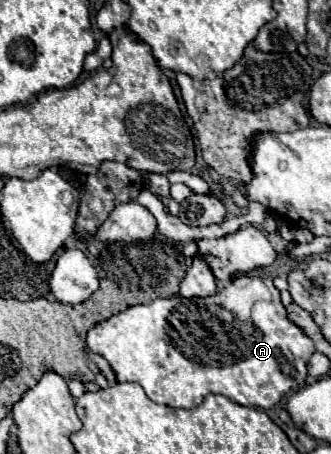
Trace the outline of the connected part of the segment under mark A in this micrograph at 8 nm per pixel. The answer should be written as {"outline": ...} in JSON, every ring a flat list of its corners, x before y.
{"outline":[[264,281,264,285,270,289,270,301,254,303,248,317,230,311,222,293,204,299,154,299,148,305,128,307,88,331,88,349,110,363,117,382,140,383,152,401,174,409,192,409,202,403,206,393,226,395,244,407,270,409,282,395,306,385,306,363,314,353,314,343,300,327,290,323,278,289,270,281]]}

